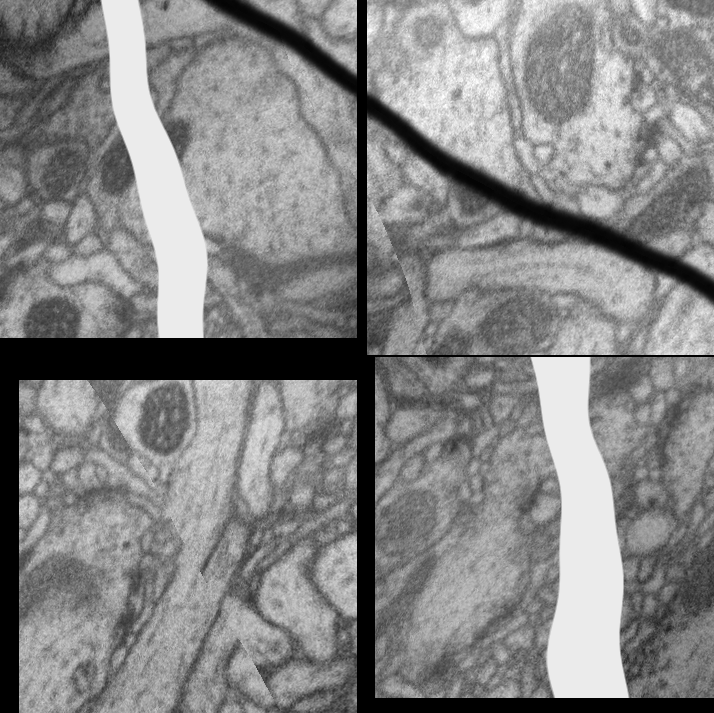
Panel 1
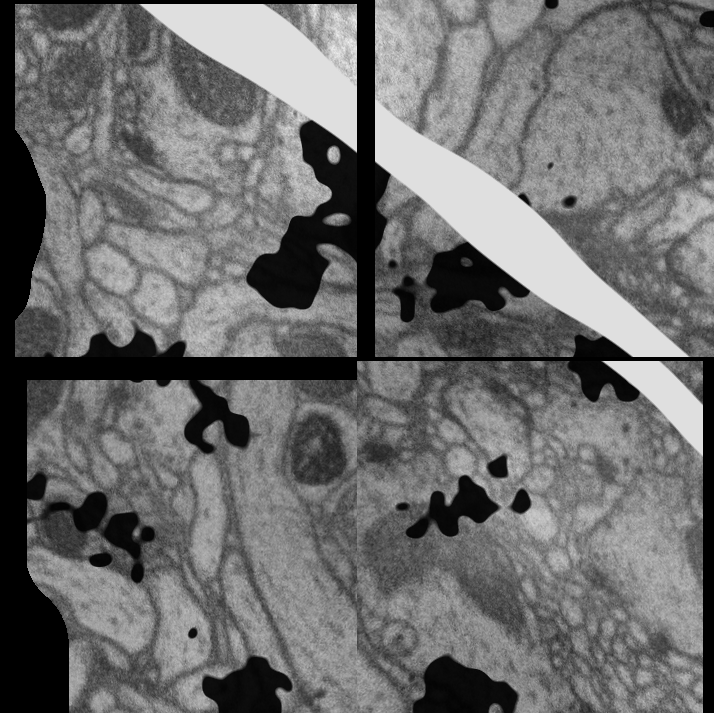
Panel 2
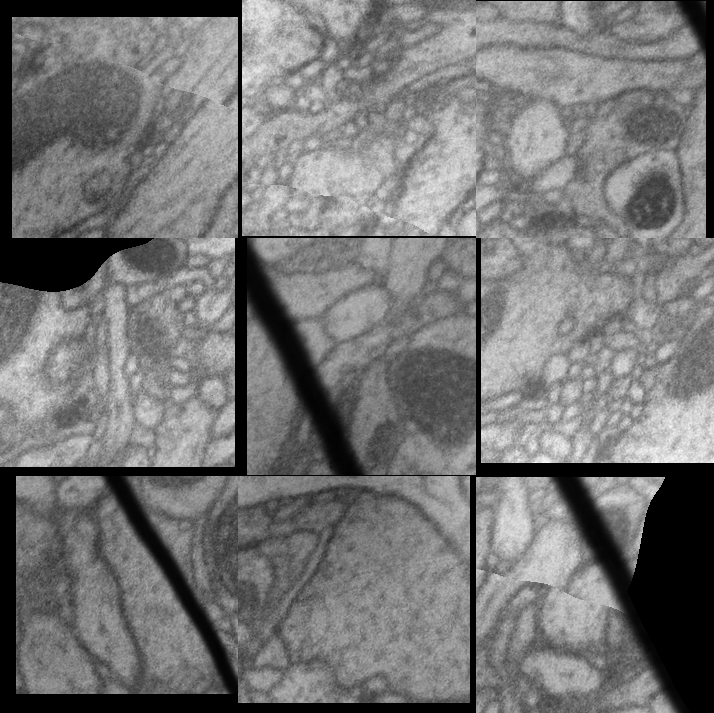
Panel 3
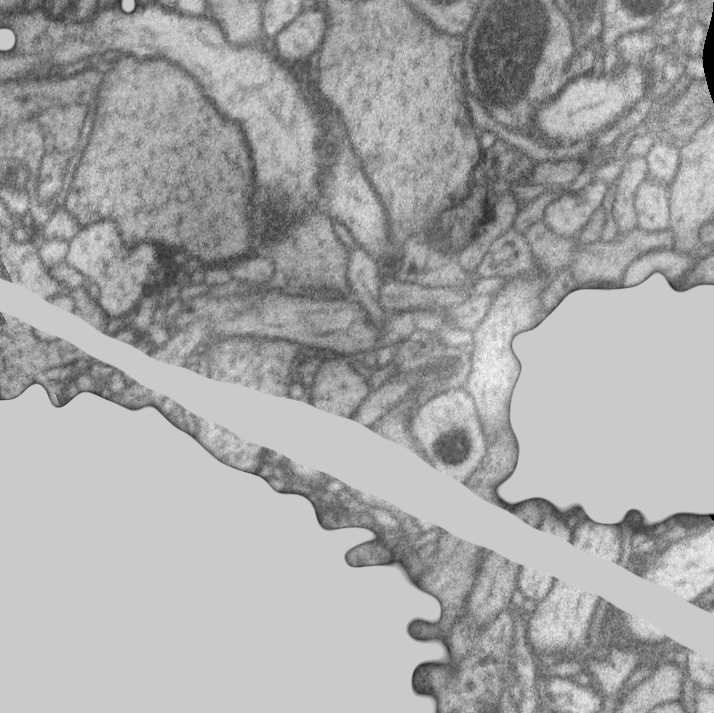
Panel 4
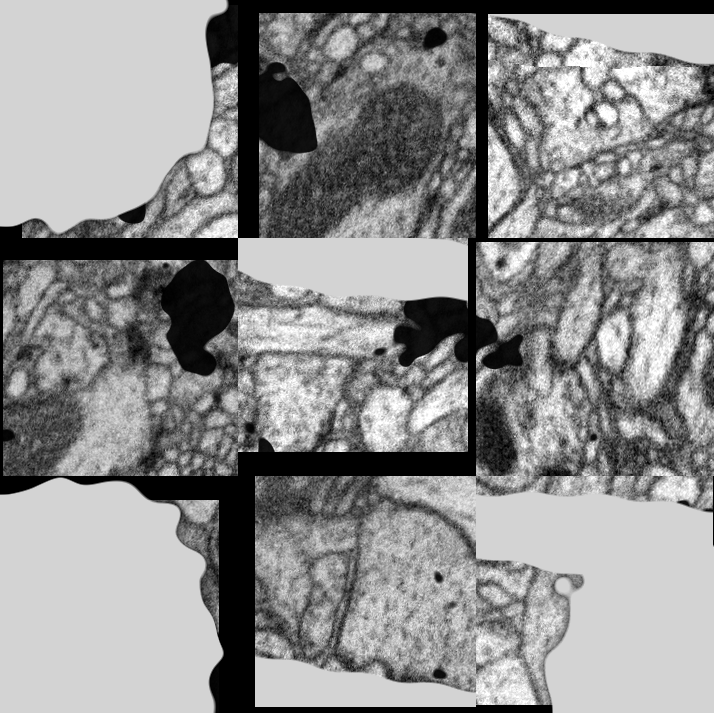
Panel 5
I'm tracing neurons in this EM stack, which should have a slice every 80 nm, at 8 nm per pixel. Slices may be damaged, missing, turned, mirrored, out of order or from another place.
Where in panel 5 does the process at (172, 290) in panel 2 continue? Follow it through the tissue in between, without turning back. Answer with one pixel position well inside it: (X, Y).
(676, 489)

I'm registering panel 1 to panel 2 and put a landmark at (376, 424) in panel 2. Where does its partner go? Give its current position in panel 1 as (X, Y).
(96, 465)

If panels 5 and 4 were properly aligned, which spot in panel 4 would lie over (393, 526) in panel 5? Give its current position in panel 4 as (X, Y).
(129, 76)

